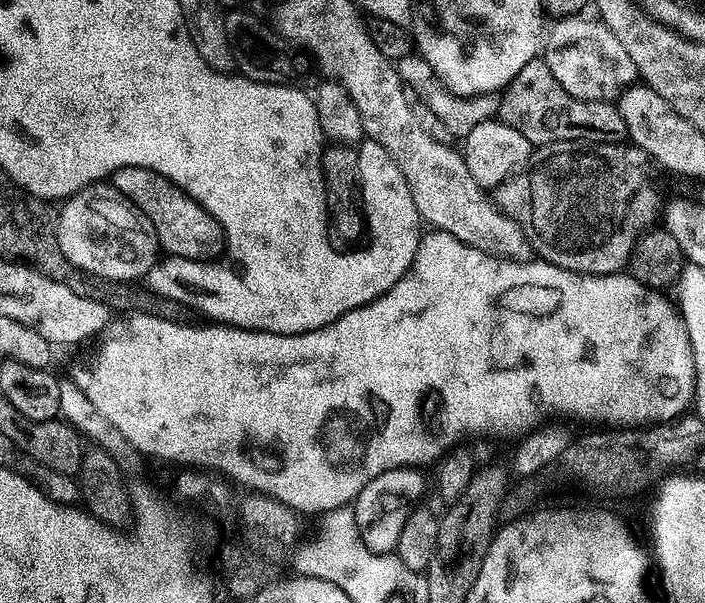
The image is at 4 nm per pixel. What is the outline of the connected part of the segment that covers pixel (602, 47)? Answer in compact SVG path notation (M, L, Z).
M583 15L557 19L553 23L556 25L547 29L542 59L550 66L550 74L558 78L562 90L574 94L574 98L615 101L623 89L637 83L636 67L606 25L596 18L584 19Z

